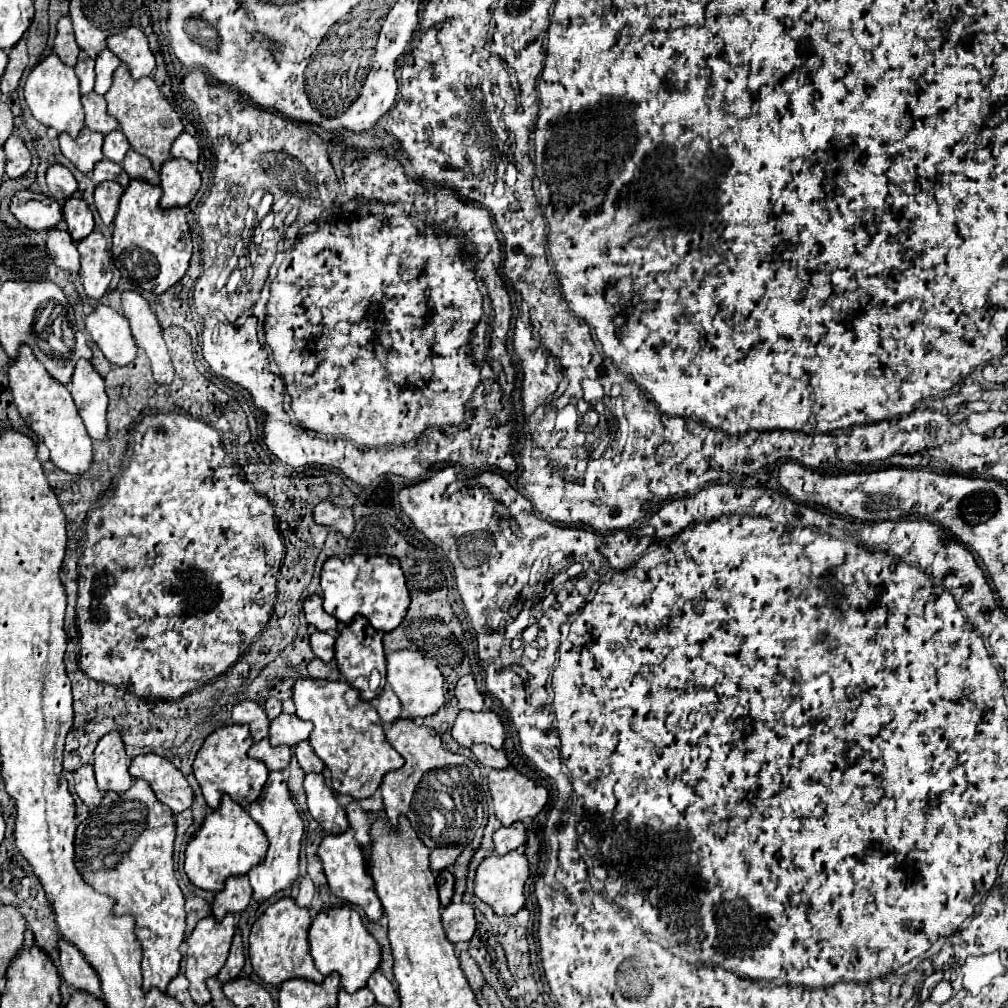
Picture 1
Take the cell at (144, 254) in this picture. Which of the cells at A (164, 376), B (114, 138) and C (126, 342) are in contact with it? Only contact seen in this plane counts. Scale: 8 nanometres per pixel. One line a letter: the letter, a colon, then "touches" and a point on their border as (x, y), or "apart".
A: touches (136, 290)
B: touches (125, 155)
C: apart

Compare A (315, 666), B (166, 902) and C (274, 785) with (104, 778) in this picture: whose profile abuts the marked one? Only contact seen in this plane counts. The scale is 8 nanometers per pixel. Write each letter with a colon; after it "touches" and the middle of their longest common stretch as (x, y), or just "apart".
A: apart
B: touches (120, 792)
C: apart

